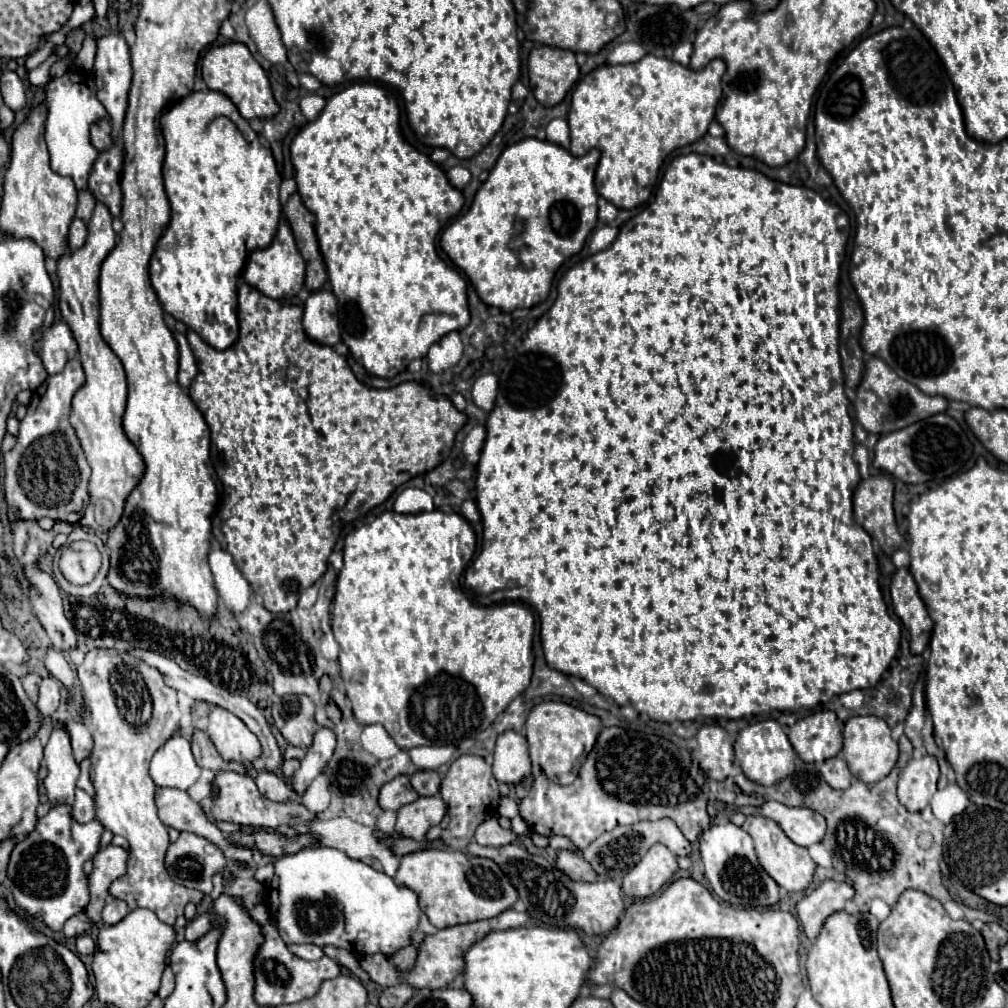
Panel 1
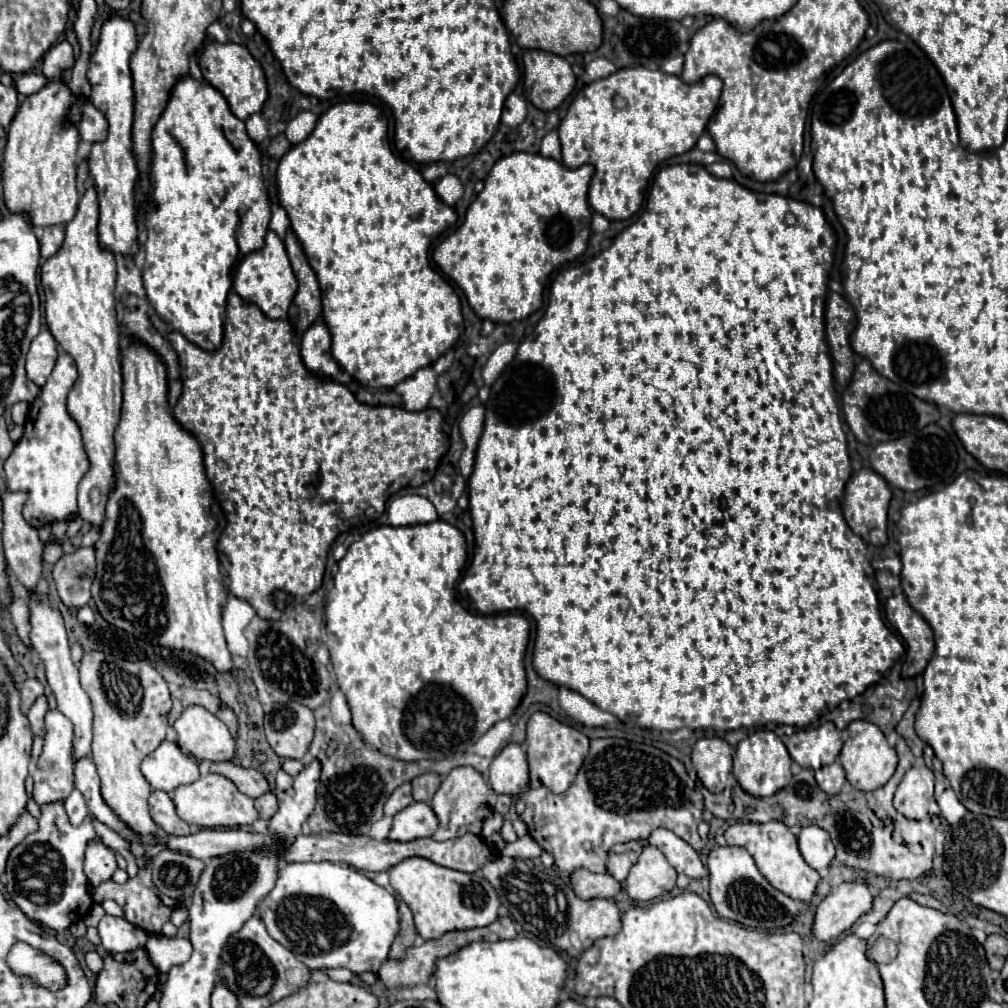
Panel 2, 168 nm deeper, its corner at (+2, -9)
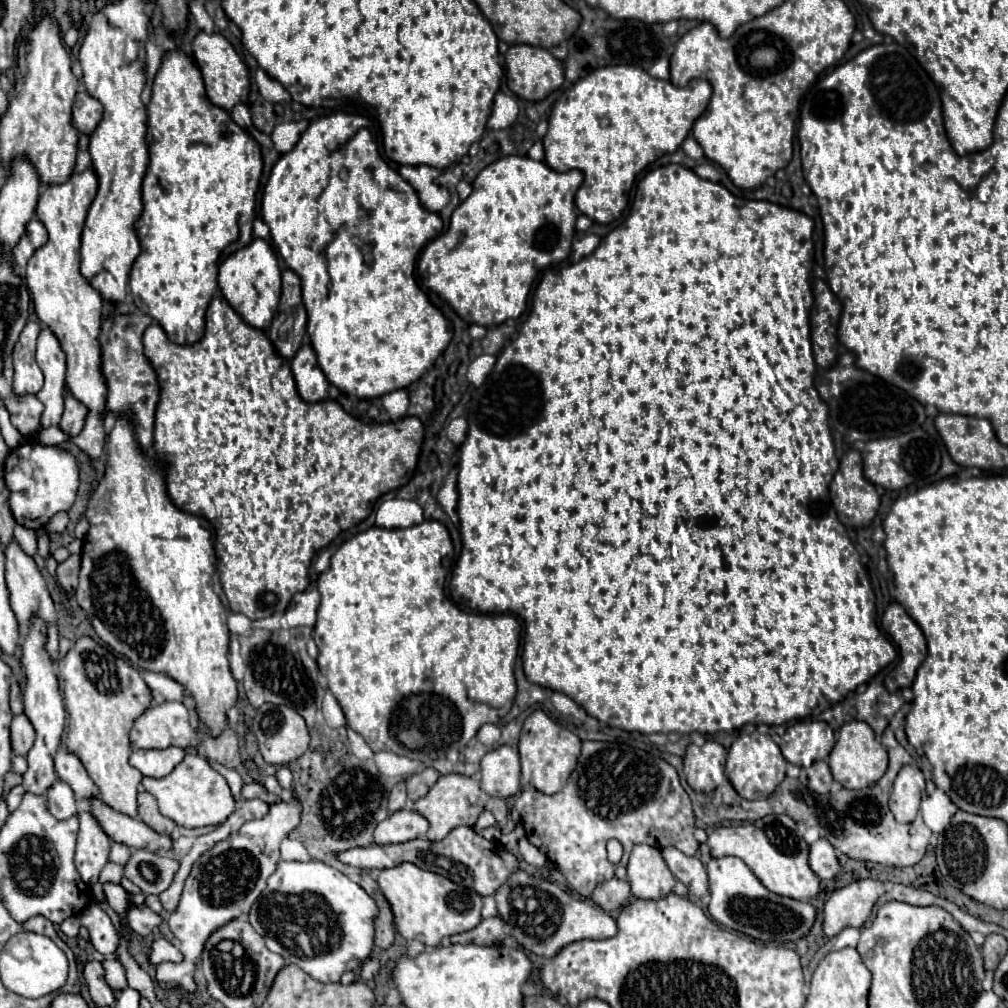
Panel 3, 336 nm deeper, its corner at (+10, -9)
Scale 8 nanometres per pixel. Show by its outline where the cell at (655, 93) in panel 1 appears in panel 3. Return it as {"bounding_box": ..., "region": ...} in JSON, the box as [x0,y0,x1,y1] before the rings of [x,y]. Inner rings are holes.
{"bounding_box":[542,66,710,224],"region":[[[638,66],[596,68],[588,76],[580,78],[574,88],[564,92],[554,104],[548,120],[548,132],[542,138],[546,150],[544,160],[550,168],[558,172],[566,172],[572,168],[582,170],[584,182],[576,192],[576,208],[594,222],[610,224],[618,220],[628,206],[636,176],[662,154],[672,154],[676,148],[680,148],[696,118],[706,110],[710,96],[710,82],[700,78],[692,80],[690,88],[678,88],[668,80],[652,78],[646,70]]]}

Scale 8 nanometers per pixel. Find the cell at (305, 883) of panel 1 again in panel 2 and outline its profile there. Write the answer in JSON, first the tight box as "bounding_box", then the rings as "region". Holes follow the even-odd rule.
{"bounding_box":[258,862,398,974],"region":[[[334,862],[284,864],[274,890],[260,902],[258,914],[266,922],[268,934],[276,942],[282,942],[282,946],[286,946],[310,970],[348,968],[354,974],[378,972],[378,966],[386,960],[390,944],[398,932],[398,906],[394,896],[356,868]]]}

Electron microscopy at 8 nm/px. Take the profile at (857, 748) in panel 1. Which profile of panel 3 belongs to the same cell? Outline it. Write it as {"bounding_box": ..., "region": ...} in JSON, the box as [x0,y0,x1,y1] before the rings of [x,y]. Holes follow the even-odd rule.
{"bounding_box":[828,720,888,790],"region":[[[854,720],[840,728],[840,738],[830,752],[828,764],[830,764],[834,780],[838,780],[848,790],[858,790],[858,788],[866,788],[866,786],[878,782],[884,776],[884,772],[888,768],[888,752],[876,740],[872,728],[866,722]]]}

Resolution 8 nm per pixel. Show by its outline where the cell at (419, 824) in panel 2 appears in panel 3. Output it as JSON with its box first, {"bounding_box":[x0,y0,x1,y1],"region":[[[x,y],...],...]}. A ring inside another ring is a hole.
{"bounding_box":[374,810,428,844],"region":[[[398,810],[382,820],[374,830],[376,844],[400,844],[422,838],[428,830],[428,820],[416,810]]]}

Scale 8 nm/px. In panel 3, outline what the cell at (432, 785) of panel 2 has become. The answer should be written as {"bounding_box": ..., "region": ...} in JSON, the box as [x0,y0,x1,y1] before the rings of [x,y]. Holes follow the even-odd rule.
{"bounding_box":[406,768,440,802],"region":[[[424,768],[420,774],[412,774],[406,778],[406,788],[408,788],[408,798],[414,802],[422,796],[428,794],[432,784],[438,780],[440,772],[434,768]]]}

